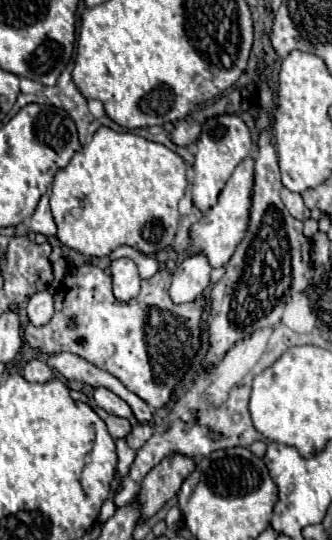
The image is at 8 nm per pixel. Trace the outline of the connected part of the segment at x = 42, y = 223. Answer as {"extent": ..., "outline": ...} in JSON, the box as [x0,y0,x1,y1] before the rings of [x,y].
{"extent":[27,194,57,236],"outline":[[[43,194],[41,200],[39,200],[39,206],[37,210],[33,212],[33,216],[27,220],[27,226],[31,232],[39,232],[39,234],[45,234],[45,236],[55,236],[57,228],[55,228],[55,222],[53,222],[53,216],[51,216],[51,210],[49,210],[49,196]]]}

